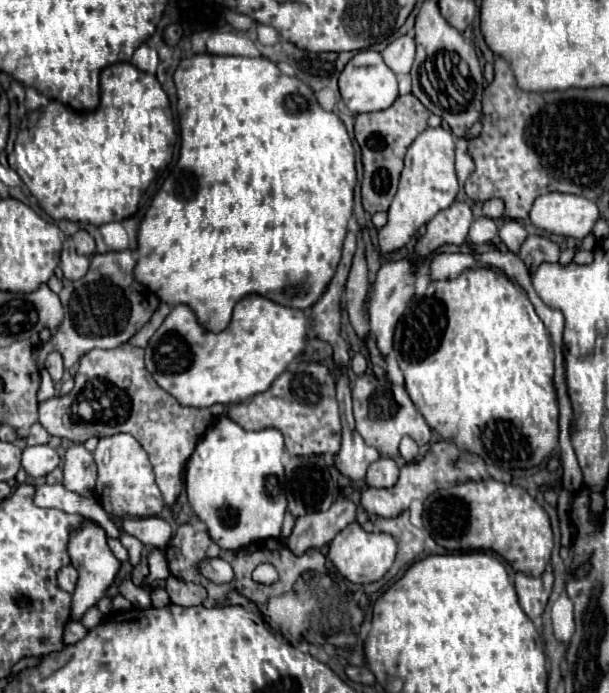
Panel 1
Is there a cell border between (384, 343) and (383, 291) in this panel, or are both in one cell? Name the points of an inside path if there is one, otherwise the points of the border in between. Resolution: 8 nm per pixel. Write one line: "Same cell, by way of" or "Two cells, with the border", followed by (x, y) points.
Same cell, by way of (384, 317)

